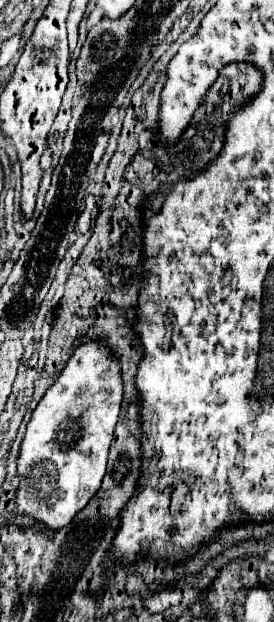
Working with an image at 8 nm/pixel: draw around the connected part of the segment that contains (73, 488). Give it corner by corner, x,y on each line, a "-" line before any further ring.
91,339
75,349
71,359
67,361
61,375
47,389
39,405
35,407
31,421
27,425
27,433
21,445
19,455
19,493
17,493
17,509
25,515
31,515
35,521
43,523
49,529
65,527
99,491
107,453
113,439
113,431
117,425
119,409
123,401
123,379
121,365
117,353
109,351
103,341

